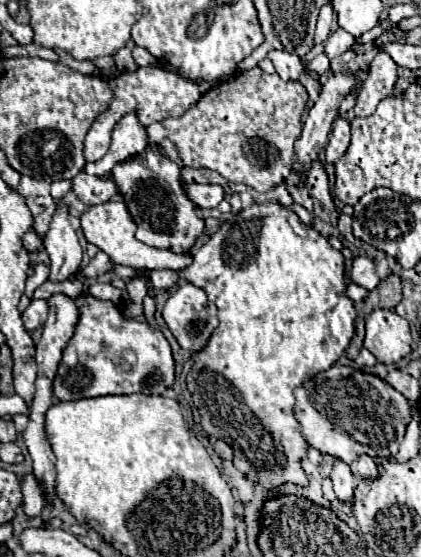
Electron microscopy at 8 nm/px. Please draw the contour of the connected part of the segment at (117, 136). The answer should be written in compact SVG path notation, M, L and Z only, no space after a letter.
M127 113L117 121L117 125L111 133L111 147L105 153L105 157L95 161L95 163L87 163L85 173L107 179L117 163L123 163L125 159L131 159L133 155L139 155L141 151L147 149L147 145L149 145L147 133L139 125L137 115Z

